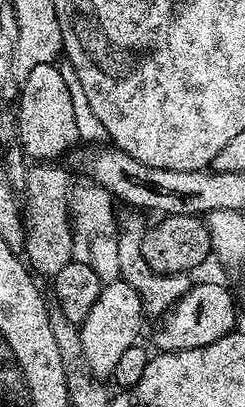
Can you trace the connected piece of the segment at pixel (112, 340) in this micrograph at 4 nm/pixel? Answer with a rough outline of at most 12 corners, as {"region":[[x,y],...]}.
{"region":[[104,283],[78,325],[81,360],[110,378],[140,339],[145,313],[137,290]]}

